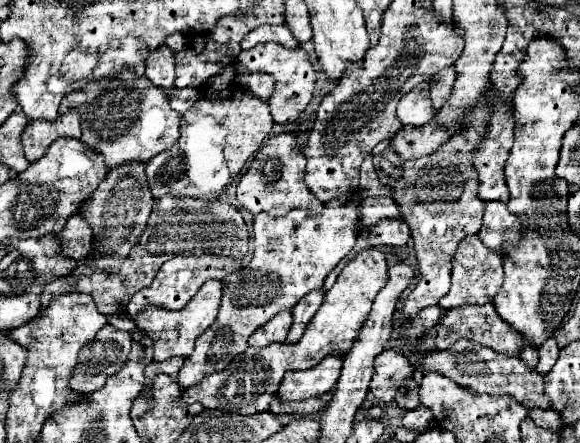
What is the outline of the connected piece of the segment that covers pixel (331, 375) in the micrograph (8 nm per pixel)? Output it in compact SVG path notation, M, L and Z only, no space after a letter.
M331 351L327 359L307 371L289 371L283 377L279 387L279 399L283 401L301 401L309 397L321 397L331 391L339 381L343 367L343 355L339 351Z

